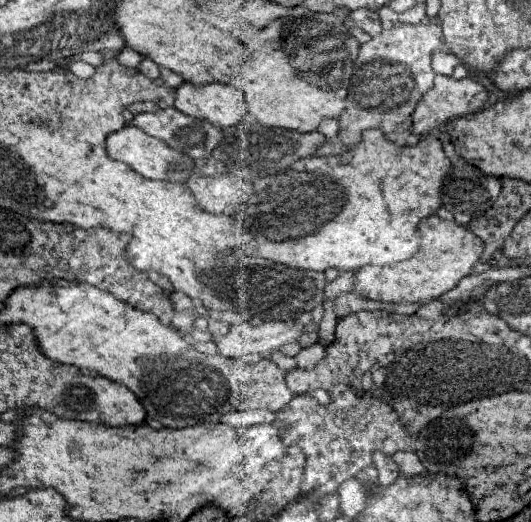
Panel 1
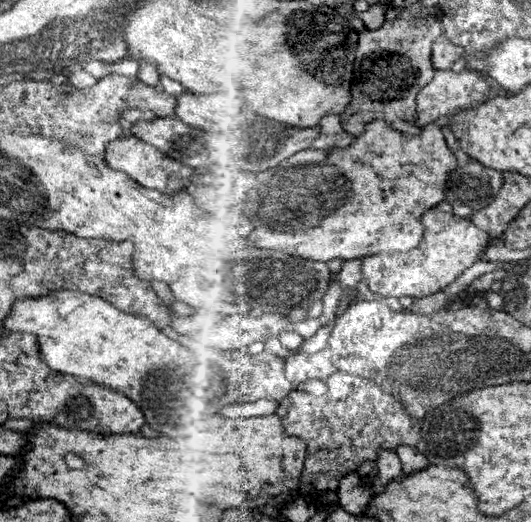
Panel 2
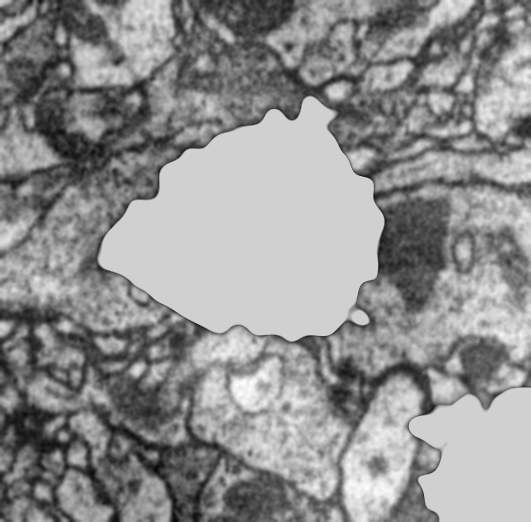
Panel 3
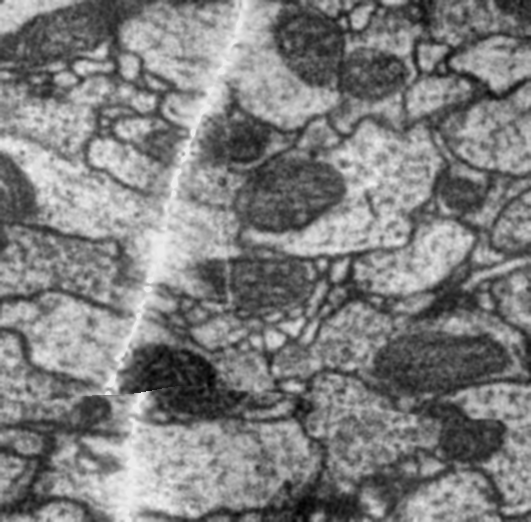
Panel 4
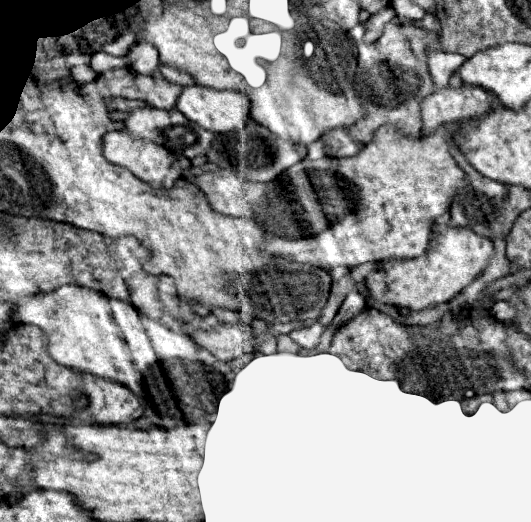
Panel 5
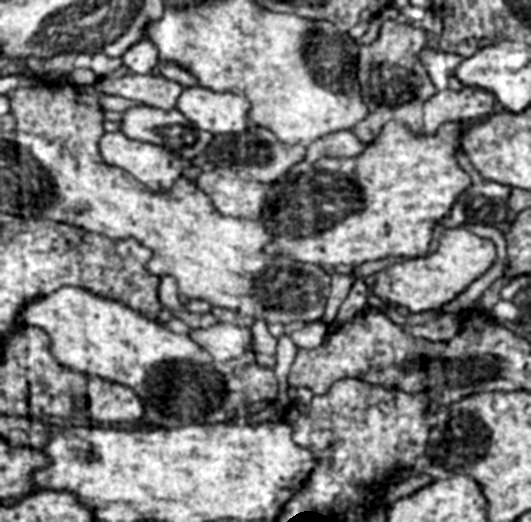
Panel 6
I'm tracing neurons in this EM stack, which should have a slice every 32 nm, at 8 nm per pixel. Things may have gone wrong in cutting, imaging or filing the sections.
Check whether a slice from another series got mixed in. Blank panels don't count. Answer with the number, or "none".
3

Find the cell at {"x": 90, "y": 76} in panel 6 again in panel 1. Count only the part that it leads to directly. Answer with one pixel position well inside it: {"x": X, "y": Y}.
{"x": 83, "y": 70}

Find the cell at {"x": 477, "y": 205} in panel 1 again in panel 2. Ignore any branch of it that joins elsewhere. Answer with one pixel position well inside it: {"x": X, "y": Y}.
{"x": 471, "y": 187}

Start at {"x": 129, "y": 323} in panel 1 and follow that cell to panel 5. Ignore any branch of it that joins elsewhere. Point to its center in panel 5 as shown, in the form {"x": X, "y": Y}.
{"x": 181, "y": 384}

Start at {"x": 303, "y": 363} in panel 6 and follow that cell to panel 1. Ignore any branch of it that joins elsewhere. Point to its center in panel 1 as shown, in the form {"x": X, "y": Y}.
{"x": 423, "y": 368}

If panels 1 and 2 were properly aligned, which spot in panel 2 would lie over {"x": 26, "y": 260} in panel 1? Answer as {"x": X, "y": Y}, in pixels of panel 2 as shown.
{"x": 26, "y": 269}

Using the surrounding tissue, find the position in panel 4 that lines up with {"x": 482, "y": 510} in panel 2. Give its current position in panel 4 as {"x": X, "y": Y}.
{"x": 500, "y": 512}

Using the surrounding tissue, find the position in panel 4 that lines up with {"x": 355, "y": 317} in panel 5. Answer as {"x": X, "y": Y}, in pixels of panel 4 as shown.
{"x": 341, "y": 307}

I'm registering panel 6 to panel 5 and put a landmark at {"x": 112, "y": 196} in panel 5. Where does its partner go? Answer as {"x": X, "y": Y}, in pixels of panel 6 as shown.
{"x": 112, "y": 196}

